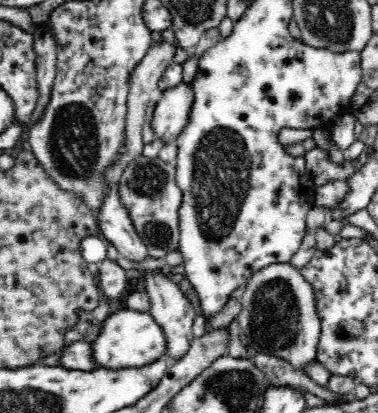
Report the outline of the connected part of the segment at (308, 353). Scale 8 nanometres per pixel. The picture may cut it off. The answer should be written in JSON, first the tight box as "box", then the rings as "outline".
{"box":[235,262,321,370],"outline":[[[287,262],[259,269],[244,285],[239,300],[241,311],[235,319],[244,344],[253,347],[257,354],[285,359],[299,370],[316,359],[321,318],[317,313],[316,293],[307,278]]]}

